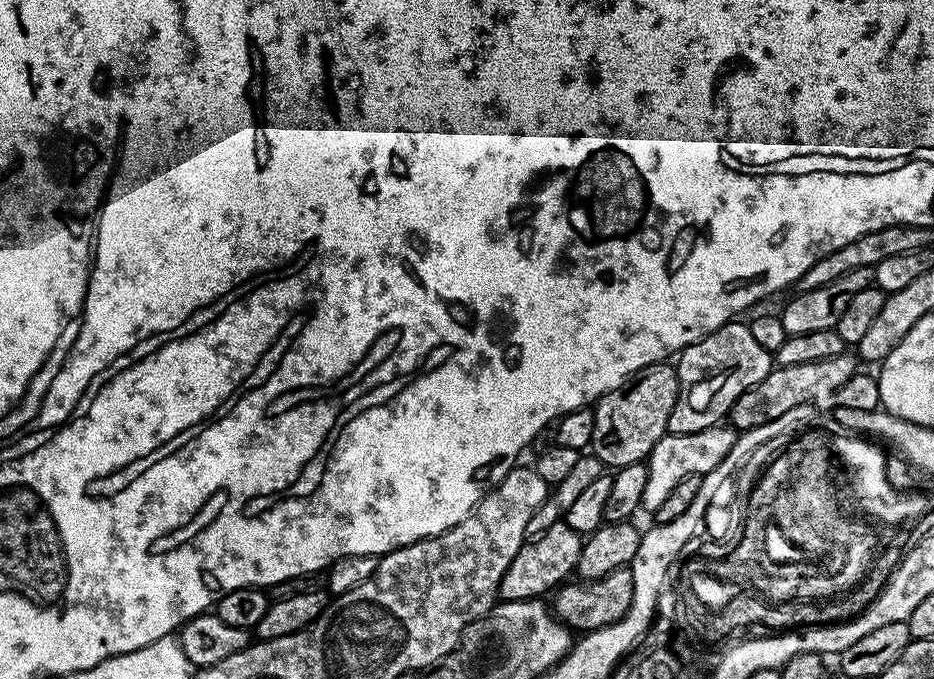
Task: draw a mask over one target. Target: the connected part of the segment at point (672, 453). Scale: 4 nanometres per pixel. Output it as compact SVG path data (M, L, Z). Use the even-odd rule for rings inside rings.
M717 426L698 430L694 434L678 434L677 436L666 434L654 446L654 450L647 458L648 477L646 478L646 490L642 493L642 508L648 514L655 514L658 506L662 506L670 490L682 482L687 476L703 477L707 472L714 472L716 467L730 454L738 433L731 426Z

